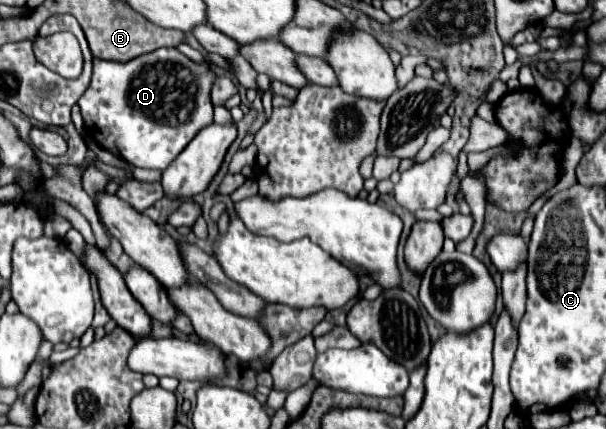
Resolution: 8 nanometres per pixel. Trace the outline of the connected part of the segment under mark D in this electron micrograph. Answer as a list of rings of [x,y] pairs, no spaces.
[[[157,49],[147,55],[139,55],[127,63],[95,59],[93,61],[93,79],[85,95],[79,99],[81,115],[85,121],[85,133],[101,143],[111,153],[119,155],[127,163],[143,169],[159,169],[165,171],[175,157],[187,147],[187,143],[213,121],[213,105],[211,105],[211,85],[215,73],[207,63],[199,65],[187,59],[177,49]]]

